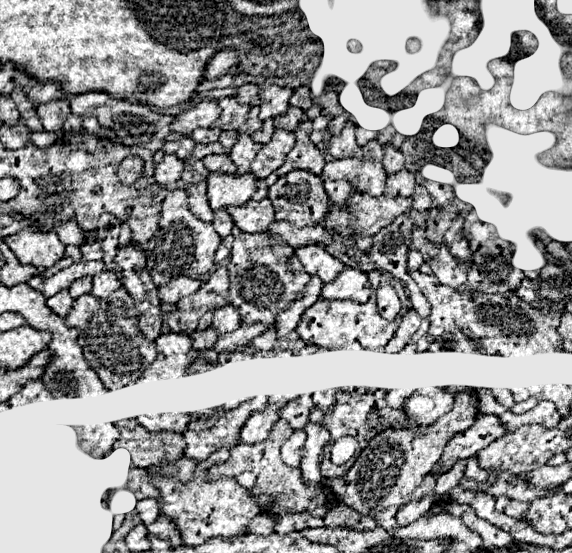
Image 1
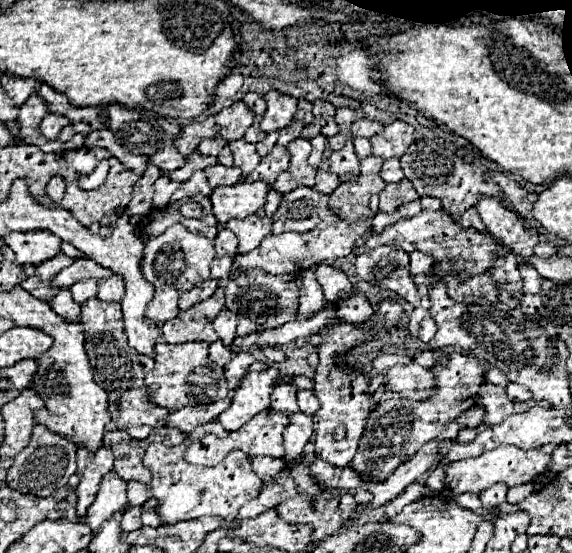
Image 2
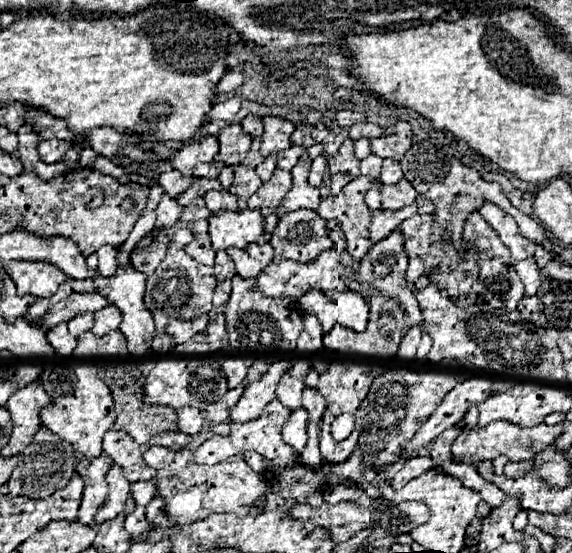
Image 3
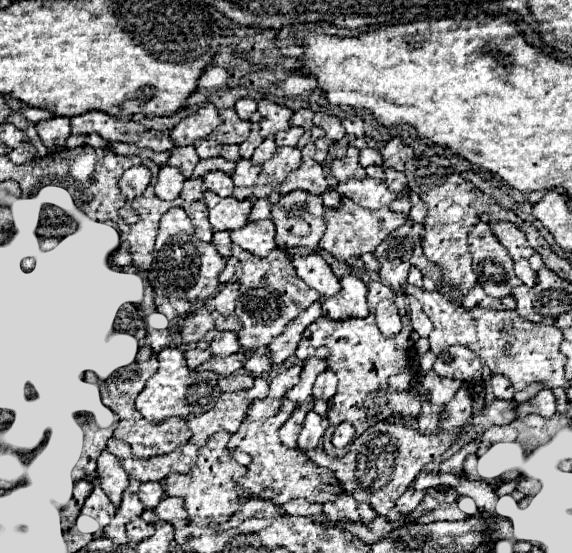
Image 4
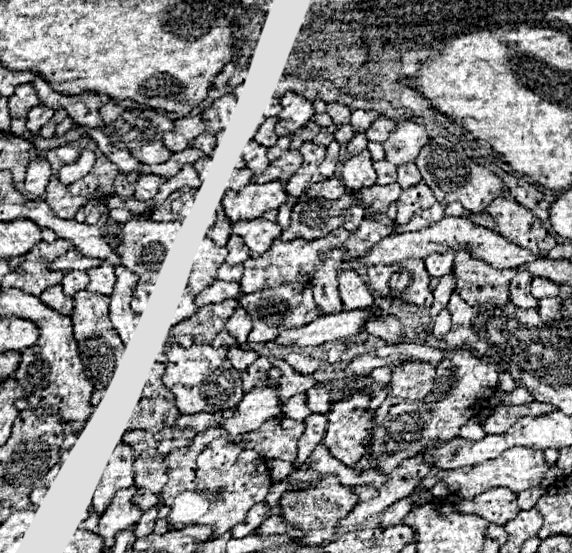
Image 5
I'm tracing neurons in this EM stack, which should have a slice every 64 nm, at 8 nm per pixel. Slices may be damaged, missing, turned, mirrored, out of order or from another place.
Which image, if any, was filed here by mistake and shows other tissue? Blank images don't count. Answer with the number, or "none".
none

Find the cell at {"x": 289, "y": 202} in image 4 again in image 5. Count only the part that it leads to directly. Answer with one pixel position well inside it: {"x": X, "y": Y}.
{"x": 314, "y": 218}

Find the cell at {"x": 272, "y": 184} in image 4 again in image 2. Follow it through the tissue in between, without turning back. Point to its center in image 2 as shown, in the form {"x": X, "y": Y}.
{"x": 276, "y": 163}

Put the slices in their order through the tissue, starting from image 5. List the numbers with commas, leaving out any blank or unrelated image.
5, 2, 3, 1, 4

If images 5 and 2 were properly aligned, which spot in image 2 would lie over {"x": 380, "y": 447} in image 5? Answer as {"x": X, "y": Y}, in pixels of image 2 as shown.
{"x": 372, "y": 444}

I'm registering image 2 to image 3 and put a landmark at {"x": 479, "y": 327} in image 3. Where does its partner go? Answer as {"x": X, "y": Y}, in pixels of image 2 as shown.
{"x": 481, "y": 322}

